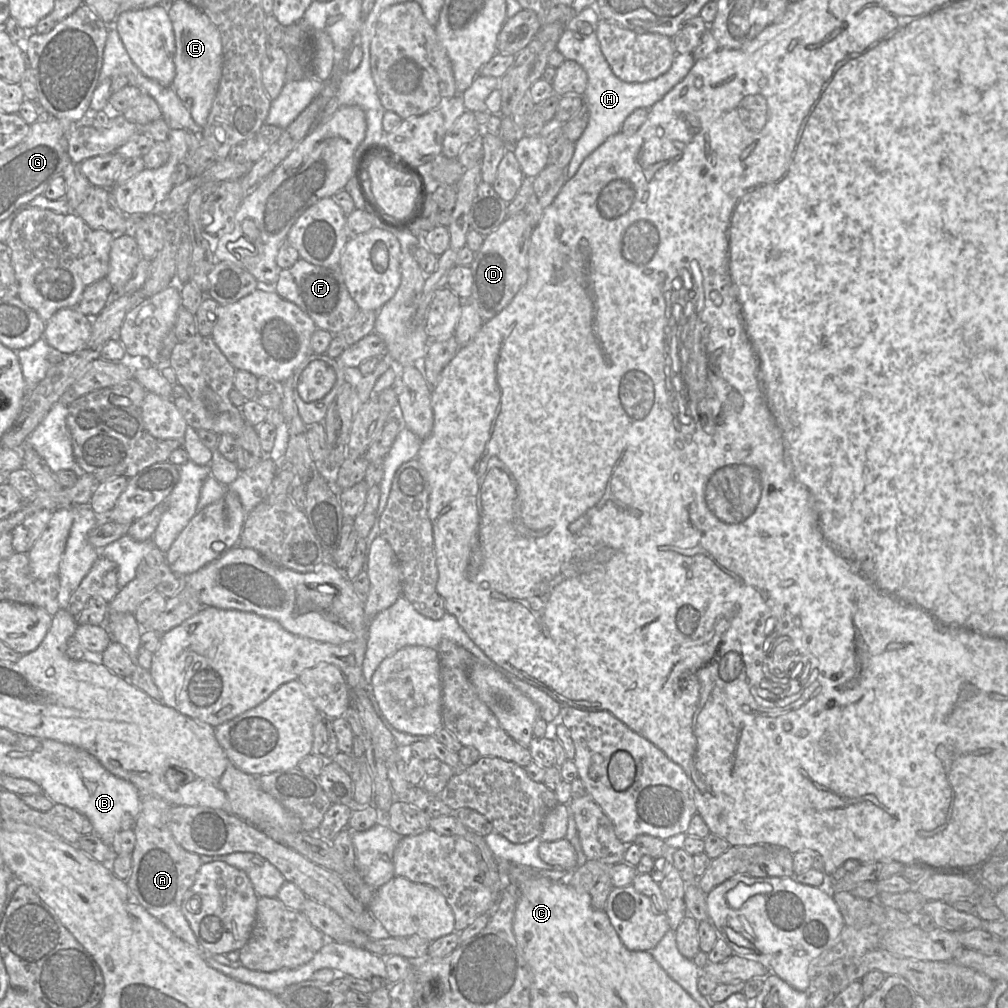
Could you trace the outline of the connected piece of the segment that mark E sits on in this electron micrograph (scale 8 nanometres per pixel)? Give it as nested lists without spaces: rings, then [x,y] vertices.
[[[186,1],[165,4],[175,36],[176,75],[171,87],[200,127],[207,123],[222,76],[222,42],[217,27],[200,9]]]

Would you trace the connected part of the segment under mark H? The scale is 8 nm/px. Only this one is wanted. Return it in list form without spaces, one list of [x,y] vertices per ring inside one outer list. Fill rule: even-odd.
[[[596,3],[585,8],[569,21],[556,47],[566,60],[573,60],[580,64],[588,77],[588,84],[583,97],[584,103],[589,109],[589,121],[583,134],[575,142],[573,157],[566,168],[566,181],[577,173],[583,161],[607,138],[620,132],[624,121],[634,110],[638,108],[649,110],[687,76],[696,62],[691,53],[676,54],[670,69],[655,79],[640,83],[628,83],[620,80],[613,73],[601,51],[597,37],[600,15],[594,8],[595,6]],[[579,22],[590,23],[592,33],[583,35],[577,32]]]

